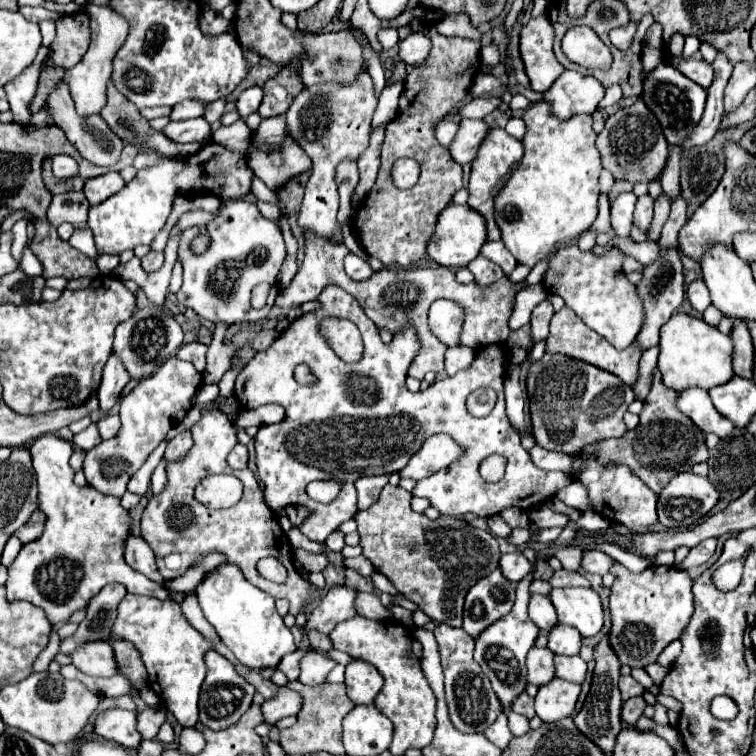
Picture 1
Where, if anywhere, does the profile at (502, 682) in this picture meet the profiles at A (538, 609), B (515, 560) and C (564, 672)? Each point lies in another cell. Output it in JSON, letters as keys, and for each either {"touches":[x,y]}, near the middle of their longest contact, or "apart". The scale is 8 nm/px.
{"A":{"touches":[529,615]},"B":{"touches":[530,566]},"C":"apart"}

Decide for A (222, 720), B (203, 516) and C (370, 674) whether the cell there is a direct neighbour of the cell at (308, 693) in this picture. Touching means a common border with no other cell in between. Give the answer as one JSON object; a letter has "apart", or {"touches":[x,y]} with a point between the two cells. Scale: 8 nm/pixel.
{"A":"apart","B":"apart","C":{"touches":[347,694]}}

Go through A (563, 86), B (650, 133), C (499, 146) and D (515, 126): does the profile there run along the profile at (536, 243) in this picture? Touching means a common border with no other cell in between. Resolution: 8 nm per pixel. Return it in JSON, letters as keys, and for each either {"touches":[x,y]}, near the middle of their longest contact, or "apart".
{"A":{"touches":[563,119]},"B":{"touches":[598,151]},"C":{"touches":[502,186]},"D":{"touches":[525,127]}}

